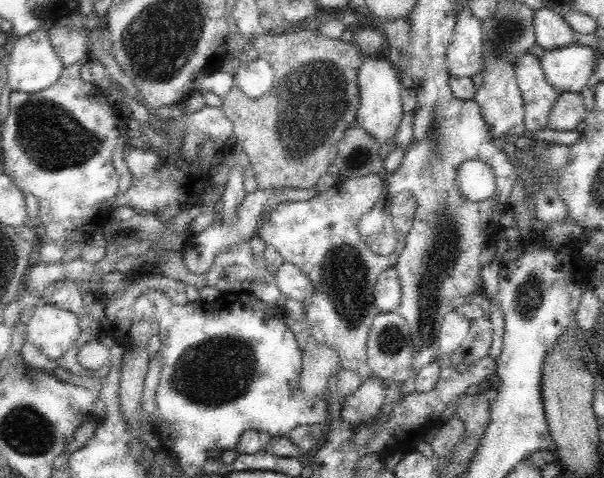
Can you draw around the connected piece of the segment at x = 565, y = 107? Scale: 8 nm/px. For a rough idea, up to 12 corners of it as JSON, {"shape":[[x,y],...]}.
{"shape":[[562,91],[548,126],[572,130],[585,120],[580,92]]}

